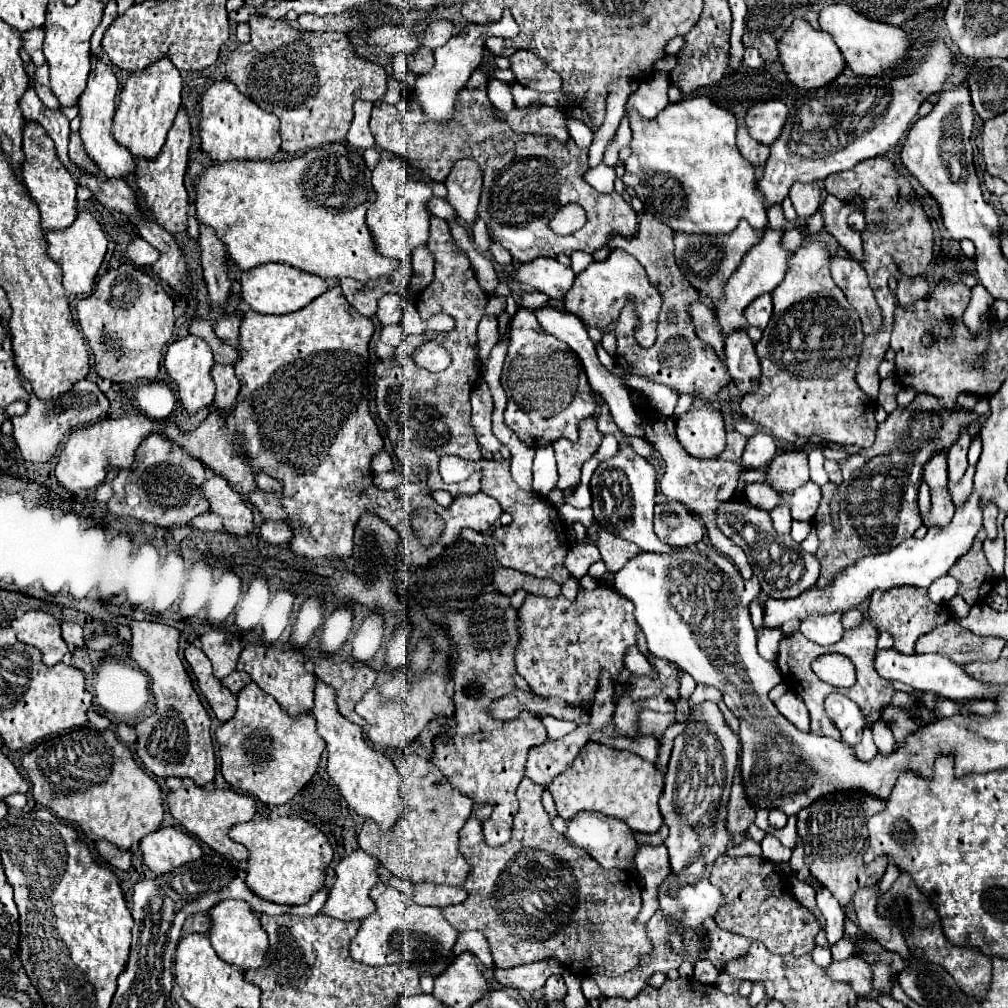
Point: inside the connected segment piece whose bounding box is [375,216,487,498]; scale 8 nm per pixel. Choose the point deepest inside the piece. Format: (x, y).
(421, 434)

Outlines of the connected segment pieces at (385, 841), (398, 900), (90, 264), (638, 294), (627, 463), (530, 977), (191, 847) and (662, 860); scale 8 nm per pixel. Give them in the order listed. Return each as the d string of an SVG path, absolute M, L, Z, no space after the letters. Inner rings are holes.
M395 756L395 764L403 776L401 798L407 804L407 810L389 832L381 832L375 822L365 820L359 832L359 846L377 856L383 866L399 878L461 886L461 882L467 880L469 866L457 850L457 828L469 818L473 800L455 790L431 760L421 756Z
M377 884L371 890L371 900L377 904L377 910L367 916L351 942L351 956L359 962L371 966L383 964L405 964L419 974L439 976L451 962L455 962L453 946L459 932L443 918L441 908L437 906L419 906L403 896L401 890L395 890L387 884Z
M79 212L75 222L69 228L63 230L51 230L45 234L47 238L47 252L49 256L61 264L63 268L63 288L69 296L77 294L91 294L95 286L95 276L97 270L103 262L103 256L107 252L107 236L101 228L101 224L89 214L89 212Z
M611 250L607 260L591 262L581 274L575 276L573 288L567 292L563 300L565 300L565 308L577 314L585 325L607 328L619 316L623 304L631 298L637 302L637 312L641 320L635 338L641 346L651 346L655 342L655 326L661 310L661 296L659 290L653 284L649 284L647 274L643 266L637 262L637 258L627 254L625 250Z
M619 444L619 454L601 462L597 466L597 470L593 472L593 478L591 478L591 494L593 494L593 512L595 512L595 518L599 522L599 526L627 542L633 542L637 544L643 552L653 552L653 554L675 554L679 552L677 548L673 546L667 546L663 544L657 534L653 532L653 508L655 508L655 470L653 466L649 464L649 460L637 456L629 446L625 444Z
M555 958L535 962L535 964L521 964L513 968L497 968L495 978L511 988L521 988L525 992L535 992L545 986L545 980L551 974L561 974L563 964L555 962Z
M173 826L159 828L157 832L145 836L141 840L141 852L145 864L157 874L171 872L177 866L189 860L197 860L203 854L195 836Z
M639 844L639 850L635 854L637 872L645 880L643 886L643 908L639 912L639 922L649 922L649 918L657 912L657 886L663 882L663 878L669 874L669 858L667 848L651 846L651 844Z

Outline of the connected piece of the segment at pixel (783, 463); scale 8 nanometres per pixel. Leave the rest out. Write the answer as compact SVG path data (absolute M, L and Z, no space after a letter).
M791 450L773 458L769 468L769 484L777 490L795 490L809 482L809 464L807 450Z

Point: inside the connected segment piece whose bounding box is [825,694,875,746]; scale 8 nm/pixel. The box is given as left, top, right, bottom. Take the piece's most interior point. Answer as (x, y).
(845, 714)

